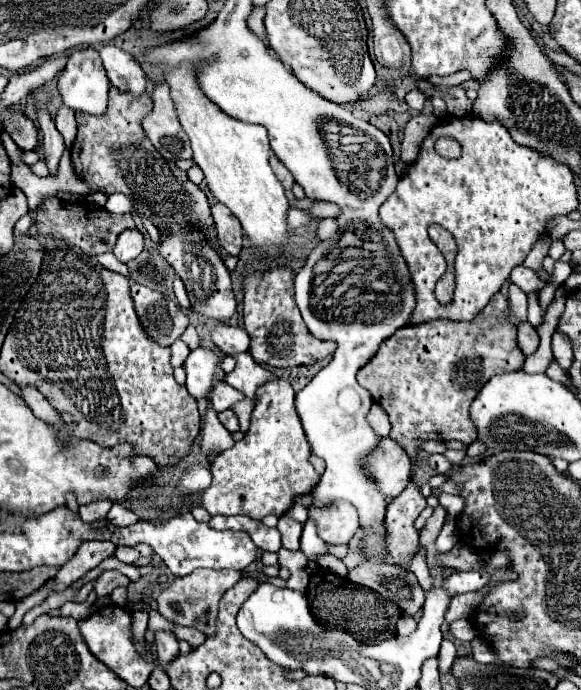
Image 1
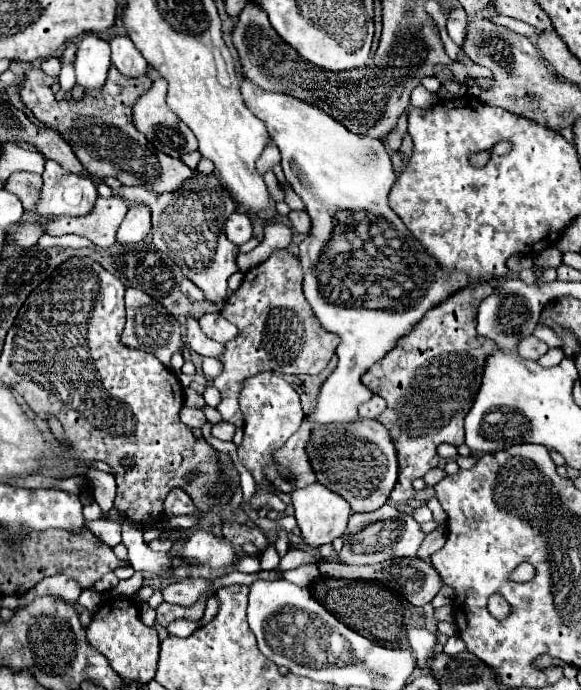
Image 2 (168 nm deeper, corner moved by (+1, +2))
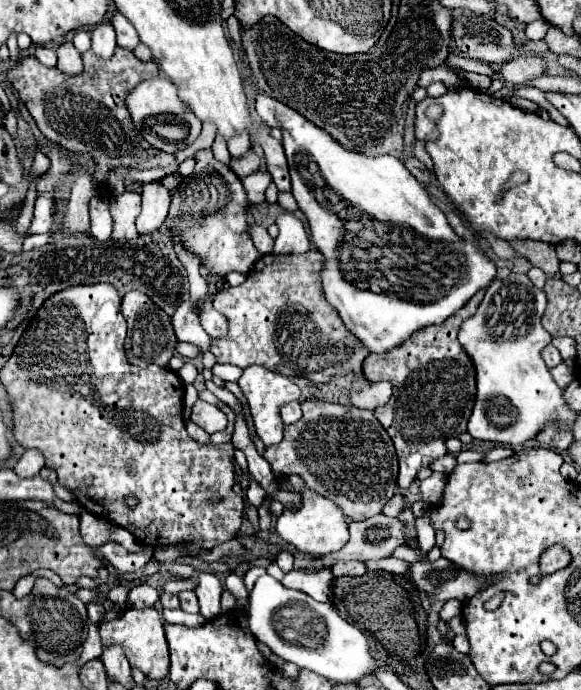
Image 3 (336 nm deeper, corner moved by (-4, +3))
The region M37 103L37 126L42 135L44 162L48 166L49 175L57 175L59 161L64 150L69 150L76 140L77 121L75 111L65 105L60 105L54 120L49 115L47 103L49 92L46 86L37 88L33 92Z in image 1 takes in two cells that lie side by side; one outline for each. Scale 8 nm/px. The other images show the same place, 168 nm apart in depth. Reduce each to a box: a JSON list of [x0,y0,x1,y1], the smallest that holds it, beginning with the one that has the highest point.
[[33,86,65,175],[53,104,78,150]]

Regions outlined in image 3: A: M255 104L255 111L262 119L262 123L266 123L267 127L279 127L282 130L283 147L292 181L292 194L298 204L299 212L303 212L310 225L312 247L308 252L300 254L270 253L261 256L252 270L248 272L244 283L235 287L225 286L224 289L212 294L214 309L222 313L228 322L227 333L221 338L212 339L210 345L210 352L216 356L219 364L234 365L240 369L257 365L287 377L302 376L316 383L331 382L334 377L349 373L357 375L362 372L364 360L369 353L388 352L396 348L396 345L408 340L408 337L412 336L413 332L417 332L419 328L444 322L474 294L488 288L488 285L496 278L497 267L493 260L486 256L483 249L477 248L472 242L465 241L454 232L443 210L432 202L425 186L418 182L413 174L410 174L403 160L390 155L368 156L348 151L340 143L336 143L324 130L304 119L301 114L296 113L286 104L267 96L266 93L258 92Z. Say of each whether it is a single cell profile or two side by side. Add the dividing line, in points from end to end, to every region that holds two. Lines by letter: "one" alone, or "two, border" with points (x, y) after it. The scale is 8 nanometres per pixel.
A: two, border (312, 246), (324, 257), (320, 277), (325, 298), (335, 309), (343, 324), (369, 352)

